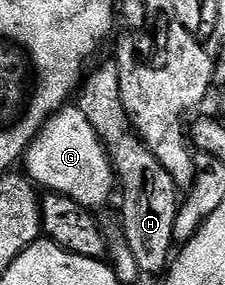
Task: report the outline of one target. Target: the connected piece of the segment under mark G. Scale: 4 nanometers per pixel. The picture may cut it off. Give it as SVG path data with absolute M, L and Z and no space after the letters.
M68 103L54 113L52 117L43 124L42 131L35 136L31 146L25 154L25 173L36 186L44 190L60 193L69 199L76 201L78 205L83 205L86 209L99 211L99 208L111 197L111 192L116 192L117 178L115 170L111 168L111 158L107 155L102 141L100 141L97 131L93 131L93 126L89 124L89 119L81 115L78 104Z

